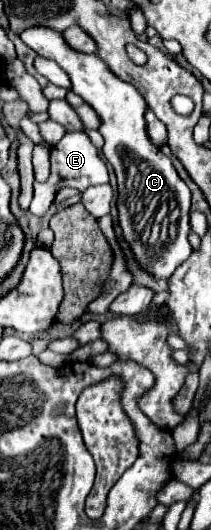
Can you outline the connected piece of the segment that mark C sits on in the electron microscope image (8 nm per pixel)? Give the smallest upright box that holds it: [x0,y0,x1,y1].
[20,27,192,281]

